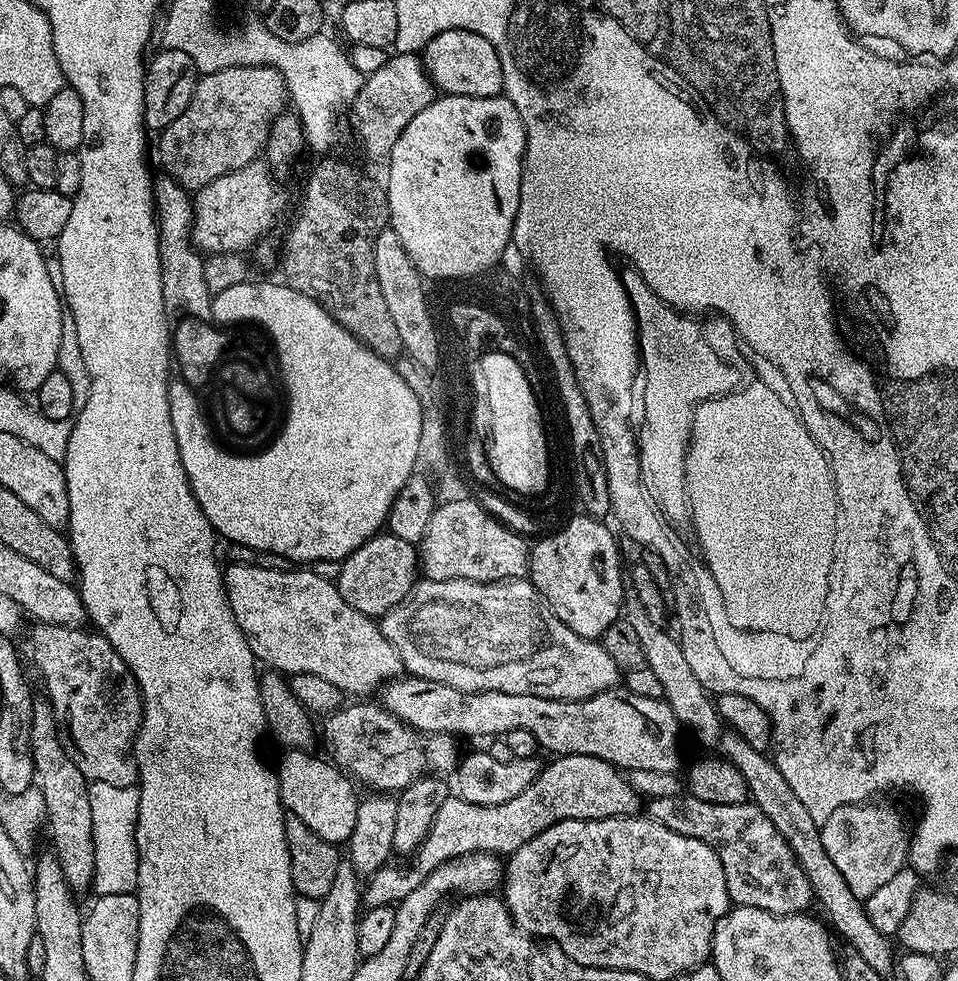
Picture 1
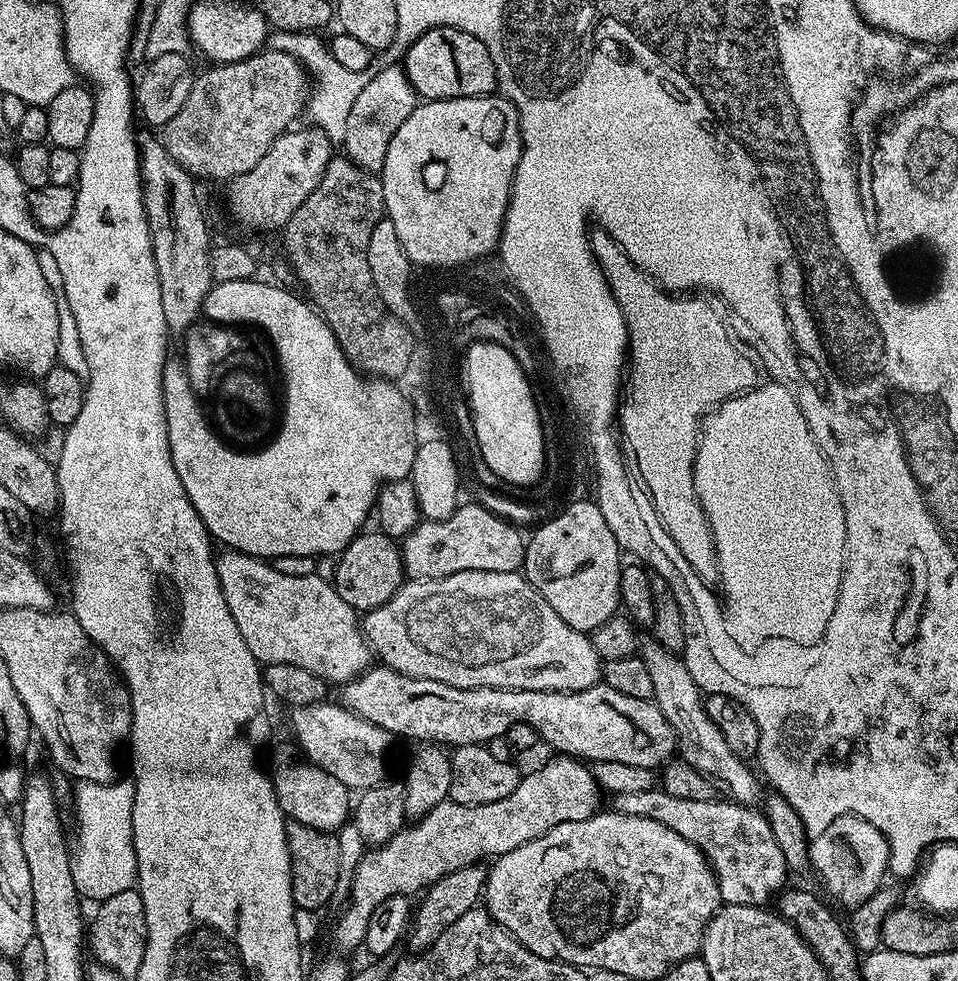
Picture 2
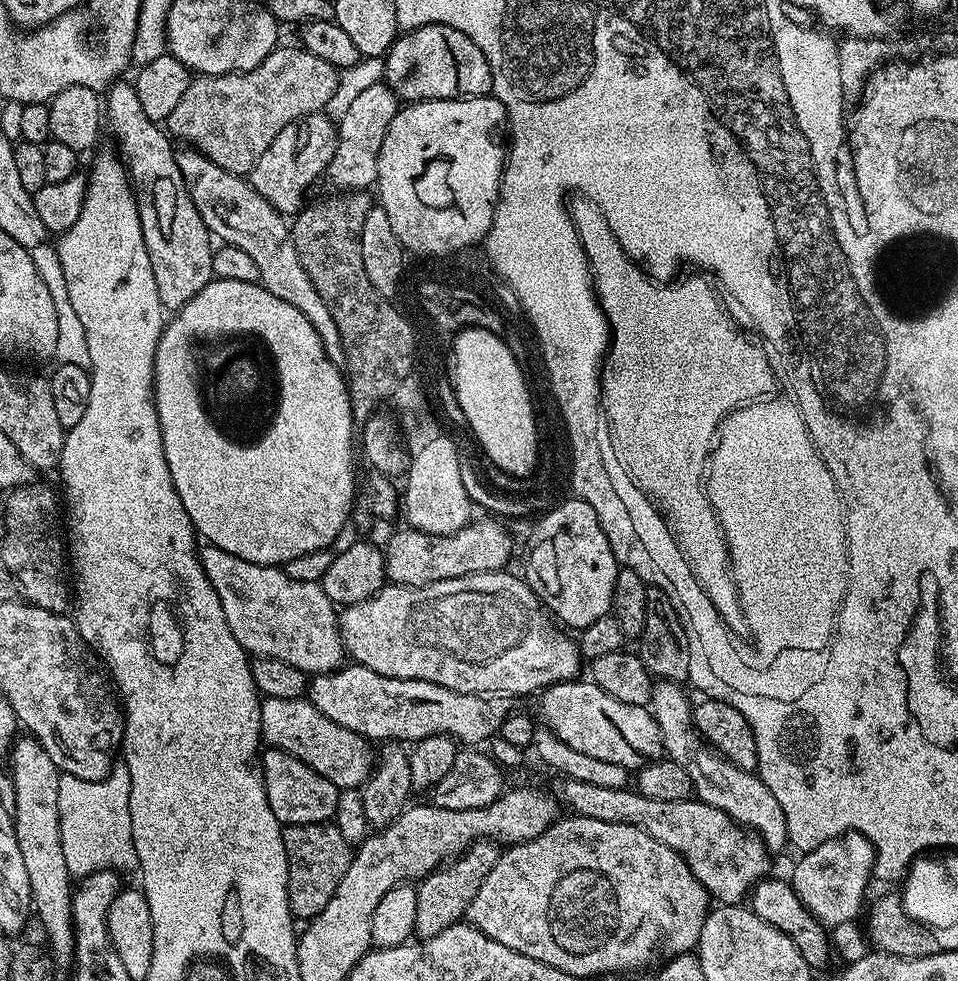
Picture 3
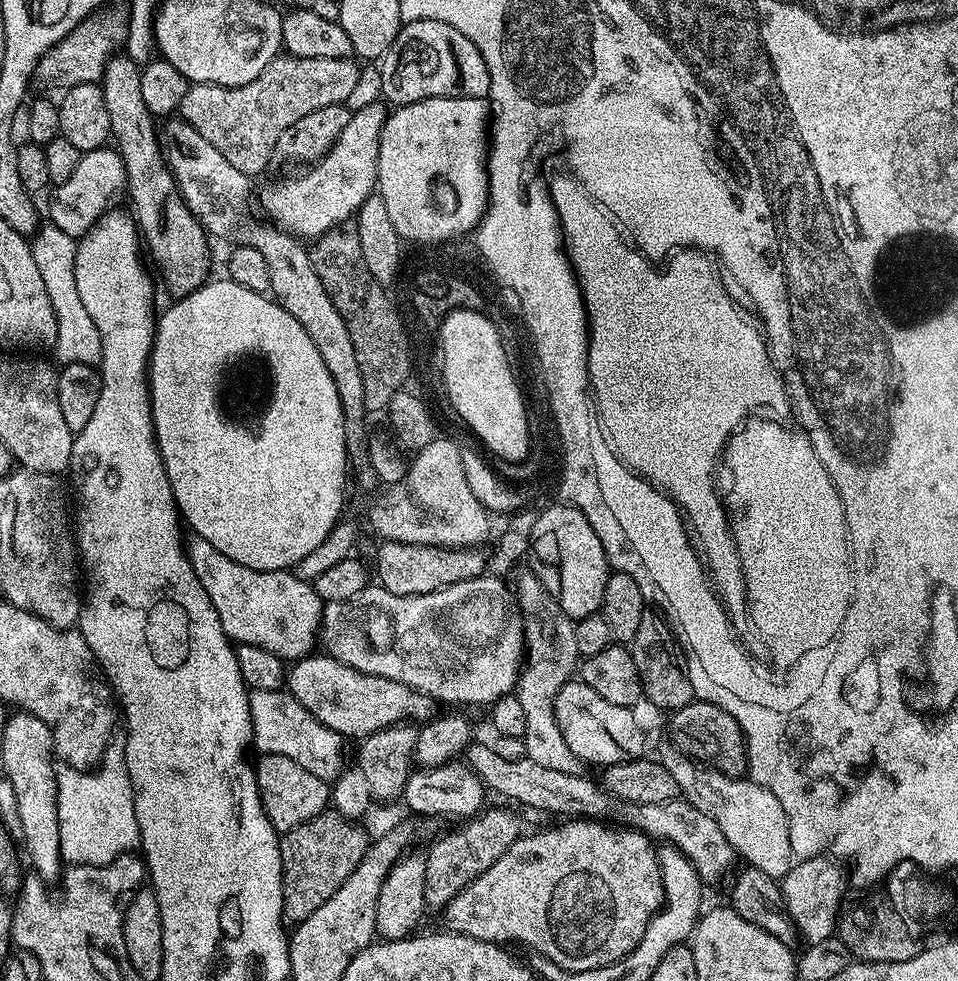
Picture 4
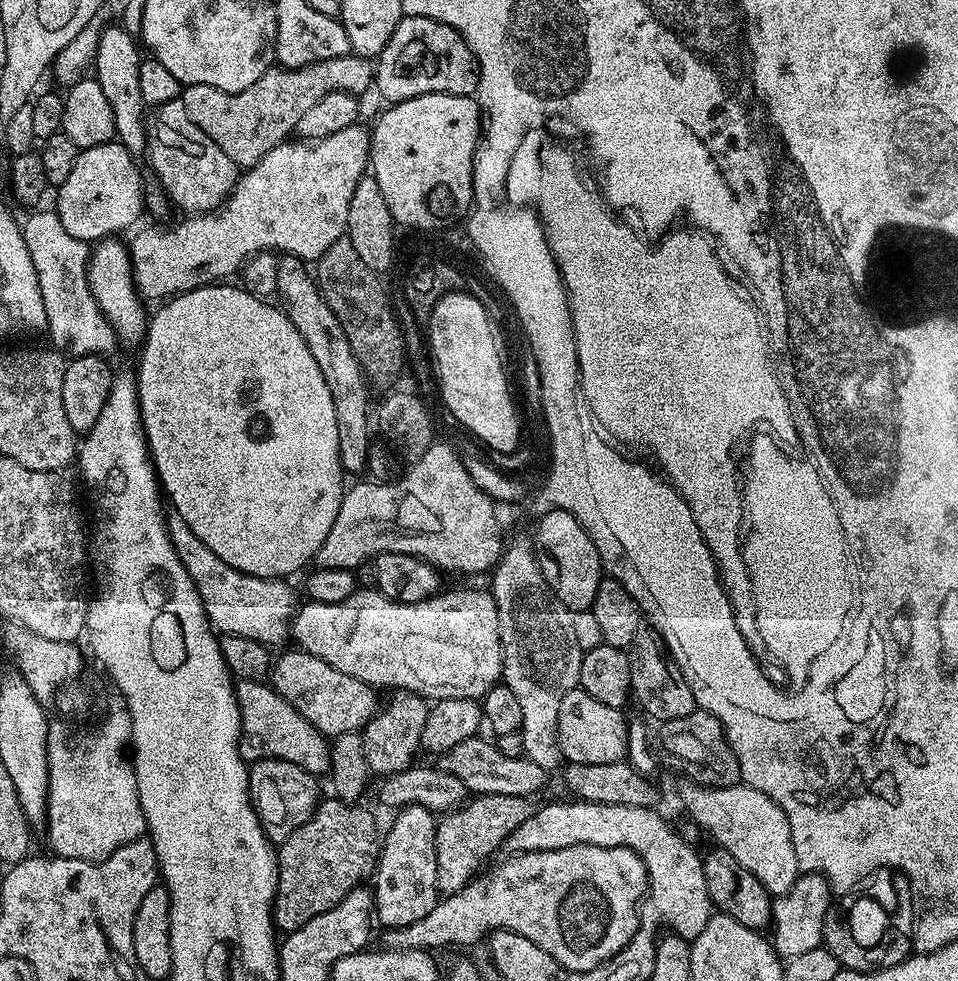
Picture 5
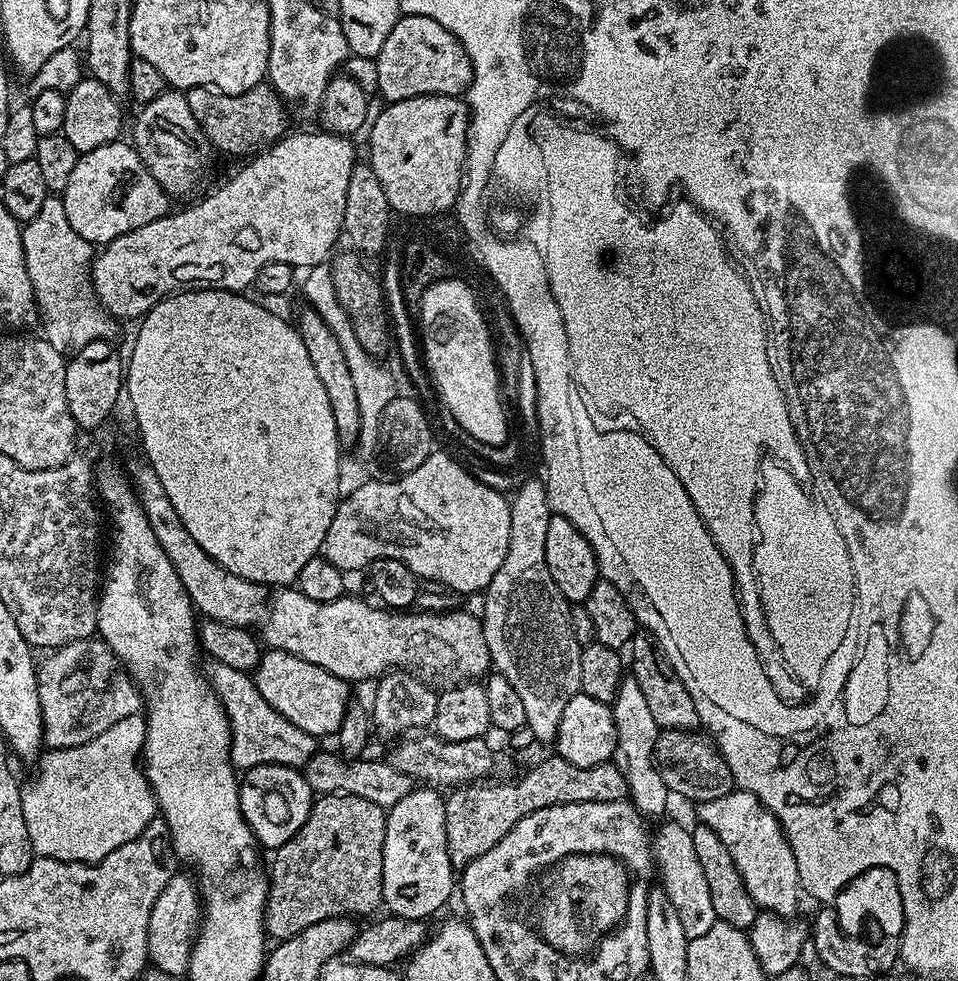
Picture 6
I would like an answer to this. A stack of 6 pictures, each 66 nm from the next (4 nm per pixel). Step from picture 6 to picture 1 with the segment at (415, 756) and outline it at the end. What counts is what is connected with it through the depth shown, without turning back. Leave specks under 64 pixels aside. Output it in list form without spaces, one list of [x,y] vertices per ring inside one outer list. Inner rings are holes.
[[[681,794],[649,799],[646,812],[662,826],[698,838],[716,851],[726,874],[728,899],[733,905],[766,910],[779,916],[794,916],[811,909],[808,907],[814,904],[811,883],[796,860],[794,850],[753,802],[722,806]]]

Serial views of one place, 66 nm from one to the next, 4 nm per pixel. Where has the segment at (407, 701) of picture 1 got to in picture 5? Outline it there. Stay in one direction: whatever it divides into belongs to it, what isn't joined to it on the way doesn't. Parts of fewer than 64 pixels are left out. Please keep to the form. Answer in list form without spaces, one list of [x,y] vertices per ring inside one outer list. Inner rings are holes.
[[[293,650],[277,655],[271,665],[270,684],[326,738],[361,731],[378,711],[377,689],[358,678],[350,678],[350,674],[342,674],[342,670],[334,670],[334,666],[309,652]],[[576,687],[562,698],[558,706],[558,730],[557,743],[560,744],[563,759],[570,764],[597,764],[598,762],[614,762],[624,760],[628,751],[628,725],[629,721],[624,720],[625,713],[614,706],[606,706],[598,702],[598,698],[590,698],[586,690]]]

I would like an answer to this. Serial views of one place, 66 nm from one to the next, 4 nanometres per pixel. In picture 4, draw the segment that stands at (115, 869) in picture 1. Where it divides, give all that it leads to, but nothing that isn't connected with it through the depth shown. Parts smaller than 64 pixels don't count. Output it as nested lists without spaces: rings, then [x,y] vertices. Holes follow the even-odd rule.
[[[120,742],[109,743],[104,758],[95,770],[61,767],[56,774],[58,782],[58,838],[60,855],[69,865],[89,864],[98,866],[114,862],[114,858],[131,853],[140,843],[138,818],[134,818],[134,794],[130,774],[126,770],[124,746]]]

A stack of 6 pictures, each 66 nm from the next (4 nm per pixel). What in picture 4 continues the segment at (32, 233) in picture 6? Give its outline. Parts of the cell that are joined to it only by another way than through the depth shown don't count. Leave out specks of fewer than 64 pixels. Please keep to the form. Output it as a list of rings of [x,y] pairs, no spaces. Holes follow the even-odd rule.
[[[44,222],[36,229],[30,243],[34,266],[38,266],[38,271],[42,273],[42,282],[46,282],[46,294],[50,294],[50,306],[54,306],[58,322],[54,353],[60,359],[59,363],[99,365],[100,335],[94,322],[90,322],[90,314],[86,314],[86,306],[82,306],[82,298],[78,298],[78,286],[74,278],[77,241],[70,234],[58,230],[58,226]]]

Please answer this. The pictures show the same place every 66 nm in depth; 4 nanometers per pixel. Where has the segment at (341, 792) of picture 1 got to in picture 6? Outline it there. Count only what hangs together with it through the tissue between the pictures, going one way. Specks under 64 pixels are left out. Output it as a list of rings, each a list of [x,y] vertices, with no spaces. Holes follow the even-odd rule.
[[[263,764],[247,769],[239,782],[242,814],[256,836],[257,845],[261,849],[275,850],[290,842],[306,822],[314,803],[312,787],[306,782],[303,771],[285,764]]]

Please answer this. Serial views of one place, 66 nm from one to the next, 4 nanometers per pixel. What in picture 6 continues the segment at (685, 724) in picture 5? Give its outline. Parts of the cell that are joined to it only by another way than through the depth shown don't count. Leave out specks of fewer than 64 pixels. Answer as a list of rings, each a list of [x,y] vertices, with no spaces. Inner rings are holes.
[[[666,729],[661,731],[656,743],[656,769],[662,774],[669,793],[673,797],[681,796],[684,800],[693,800],[696,806],[722,798],[734,790],[730,766],[724,761],[720,749],[707,735],[699,731]]]

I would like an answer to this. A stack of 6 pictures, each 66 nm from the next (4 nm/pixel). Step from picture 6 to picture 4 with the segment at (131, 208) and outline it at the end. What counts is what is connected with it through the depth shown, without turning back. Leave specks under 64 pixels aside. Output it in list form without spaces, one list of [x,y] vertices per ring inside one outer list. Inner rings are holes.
[[[105,146],[93,152],[85,152],[81,155],[74,174],[70,174],[66,182],[51,189],[47,219],[58,226],[58,230],[63,230],[74,238],[85,236],[99,222],[100,217],[115,205],[112,203],[122,196],[125,188],[124,163],[115,147]]]

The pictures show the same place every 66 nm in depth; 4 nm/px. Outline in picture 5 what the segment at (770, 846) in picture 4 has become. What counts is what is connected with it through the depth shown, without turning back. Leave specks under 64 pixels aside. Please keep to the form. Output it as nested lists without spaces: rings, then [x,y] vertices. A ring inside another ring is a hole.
[[[681,779],[680,800],[692,820],[700,828],[705,828],[716,839],[719,847],[725,848],[768,892],[775,898],[786,896],[794,882],[802,875],[798,866],[798,854],[794,854],[794,838],[790,838],[790,822],[774,802],[762,790],[754,790],[749,784],[739,783],[725,788],[708,788],[695,780]]]

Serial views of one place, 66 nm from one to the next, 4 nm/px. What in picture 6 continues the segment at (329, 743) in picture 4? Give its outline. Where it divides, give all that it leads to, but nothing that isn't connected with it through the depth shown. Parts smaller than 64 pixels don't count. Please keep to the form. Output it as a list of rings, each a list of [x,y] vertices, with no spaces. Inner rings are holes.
[[[213,659],[203,665],[202,671],[209,688],[220,699],[224,713],[228,715],[228,725],[232,731],[232,763],[237,769],[247,770],[263,764],[285,764],[291,768],[303,769],[310,758],[318,751],[317,737],[306,734],[306,730],[298,730],[294,722],[290,722],[262,698],[256,689],[256,681],[249,673],[224,666]]]

